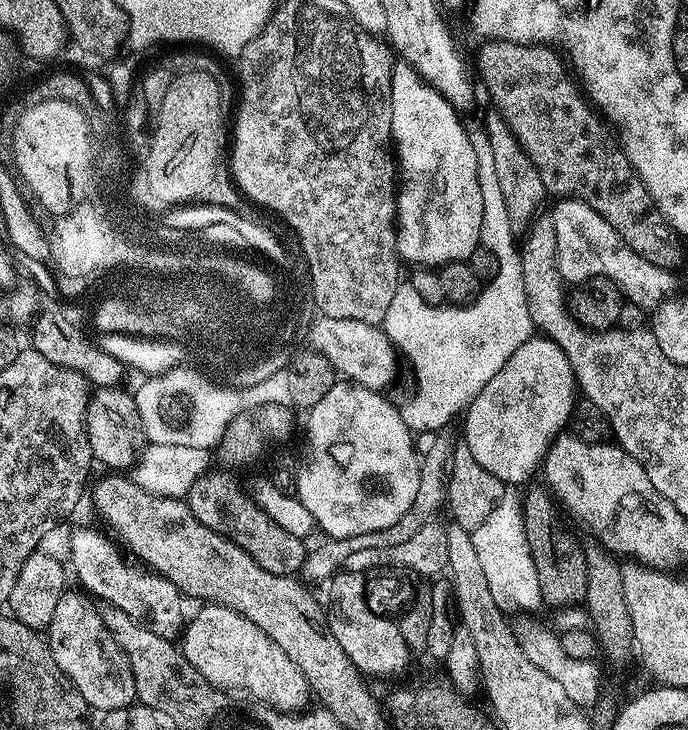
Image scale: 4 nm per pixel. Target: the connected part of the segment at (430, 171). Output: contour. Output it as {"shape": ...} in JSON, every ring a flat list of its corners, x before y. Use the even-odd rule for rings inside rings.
{"shape":[[397,59,392,66,392,140,394,141,394,155,398,161,399,188,396,198,396,251,401,261,408,260,412,266,443,266,455,260,467,261,474,254,476,248,481,247,482,234,482,186,478,186,478,158,474,154,474,146,470,146,468,129,465,121,460,121,461,113,452,107,451,102,437,90,425,82,423,77,412,68,411,64]]}

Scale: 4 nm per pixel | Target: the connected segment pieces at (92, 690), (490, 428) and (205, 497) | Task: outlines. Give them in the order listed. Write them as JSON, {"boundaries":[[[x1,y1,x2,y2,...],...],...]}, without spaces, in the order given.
{"boundaries":[[[65,590,62,598,58,598,54,618,50,618,50,626,46,630,50,654,54,654,58,670,62,670,72,687,82,694,89,709,100,708,101,713,106,713,116,708,127,708,136,700,132,661,122,646,114,642,104,621,104,612,96,609,97,601,83,591,75,591]],[[533,334,514,354,510,360,502,366,498,372,478,391,478,394,469,402,463,413,464,436,462,443,474,456,474,462,482,466,482,470,488,470,494,474,506,486,516,486,523,480,528,480,532,475,537,475,541,467,544,454,549,444,561,435,569,427,572,418,572,405,578,399,578,385,572,375,572,367,562,354,562,350,543,334]],[[207,477,198,478,198,482,190,486,186,499,194,518,198,518,202,526,210,526,210,530,234,542,243,552,250,554,262,570,270,570,270,574,279,576,296,576,303,569,306,547,301,537,286,534,286,530,282,530,282,526,275,524,269,516,251,509,250,505,223,491,220,485,210,482]]]}

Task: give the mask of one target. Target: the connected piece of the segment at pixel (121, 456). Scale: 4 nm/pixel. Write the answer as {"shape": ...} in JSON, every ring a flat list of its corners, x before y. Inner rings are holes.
{"shape":[[124,386,96,388,89,395,86,426,92,459,97,465,105,464,108,467,105,469,131,469,146,447,142,414,138,414,135,395,131,391,128,393]]}

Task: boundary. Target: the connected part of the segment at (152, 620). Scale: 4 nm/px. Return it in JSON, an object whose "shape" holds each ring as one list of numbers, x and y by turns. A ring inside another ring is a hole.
{"shape":[[92,528,73,530,72,537,68,540,67,563,70,565,71,575,73,572,80,579,79,587,97,601,105,600,105,605,117,608,131,620,139,620,154,634,169,638,179,637,186,620,185,597,181,596,174,582,133,562,115,543,113,544,102,533,95,532]]}

